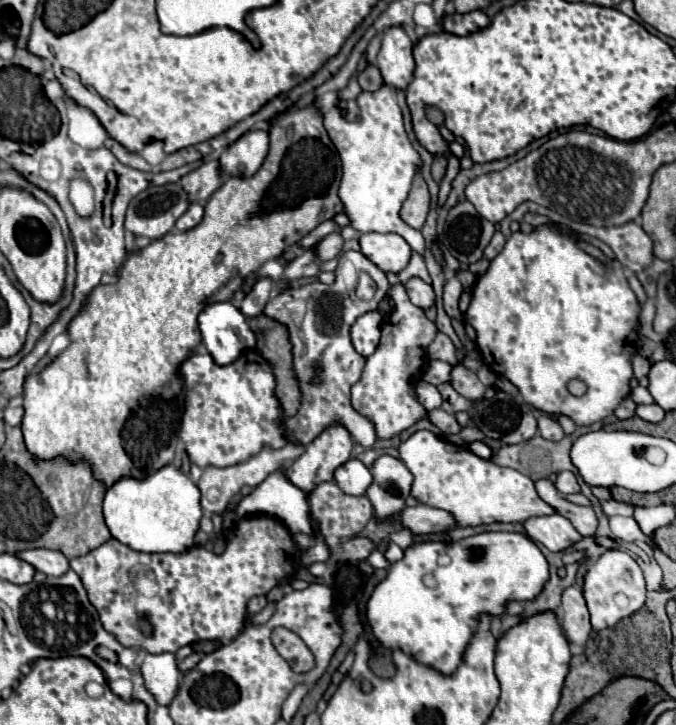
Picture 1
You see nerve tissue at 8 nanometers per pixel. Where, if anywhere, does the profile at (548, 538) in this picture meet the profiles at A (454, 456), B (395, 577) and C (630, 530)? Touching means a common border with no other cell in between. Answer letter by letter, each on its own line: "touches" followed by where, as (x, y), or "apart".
A: touches (539, 516)
B: touches (533, 540)
C: apart

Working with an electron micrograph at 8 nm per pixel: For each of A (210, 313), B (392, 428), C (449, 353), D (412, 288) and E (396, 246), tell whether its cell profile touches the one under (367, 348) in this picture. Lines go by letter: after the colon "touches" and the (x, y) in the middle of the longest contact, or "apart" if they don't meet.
A: apart
B: touches (378, 340)
C: apart
D: apart
E: apart

